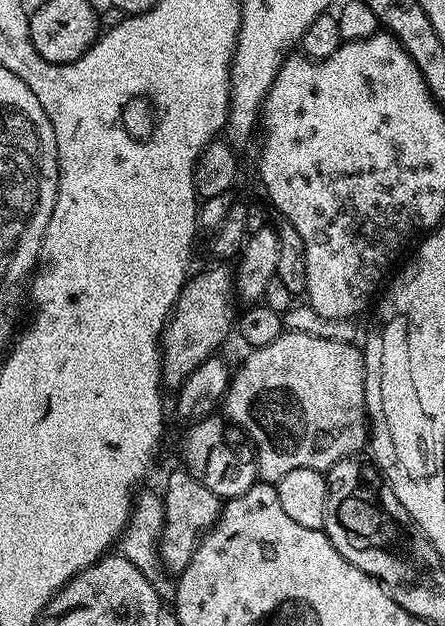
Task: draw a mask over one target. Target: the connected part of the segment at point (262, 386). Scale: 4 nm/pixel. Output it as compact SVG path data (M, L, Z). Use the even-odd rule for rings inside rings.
M284 332L272 344L251 349L242 367L233 371L226 388L224 414L253 442L258 477L263 483L277 484L295 468L325 472L341 458L357 455L357 450L367 445L366 355L356 347L354 342L333 342Z

